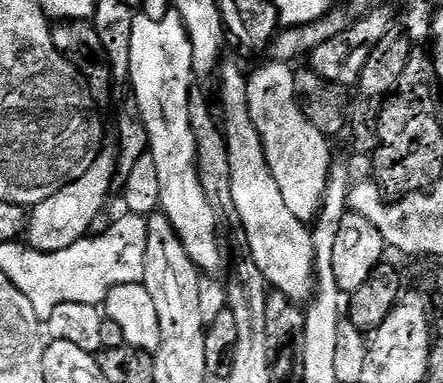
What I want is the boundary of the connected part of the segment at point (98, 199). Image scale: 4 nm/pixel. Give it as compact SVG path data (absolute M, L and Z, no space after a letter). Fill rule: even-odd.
M111 145L104 146L89 173L77 177L77 181L65 185L65 189L53 193L53 197L30 208L25 232L26 242L39 251L56 251L69 249L69 245L81 241L92 230L90 227L98 221L99 214L107 203L107 194L115 183L115 167L118 163L118 150Z

